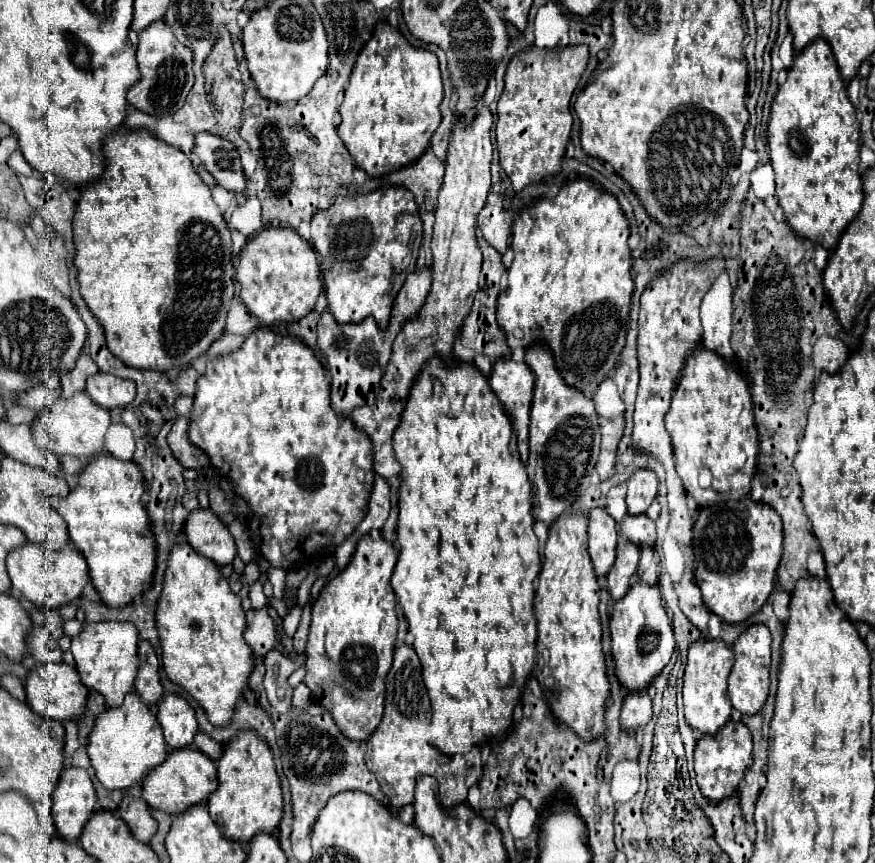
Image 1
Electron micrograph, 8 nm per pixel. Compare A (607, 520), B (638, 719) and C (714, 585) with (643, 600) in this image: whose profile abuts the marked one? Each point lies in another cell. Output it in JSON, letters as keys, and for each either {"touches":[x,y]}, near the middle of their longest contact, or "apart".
{"A":"apart","B":{"touches":[639,691]},"C":"apart"}

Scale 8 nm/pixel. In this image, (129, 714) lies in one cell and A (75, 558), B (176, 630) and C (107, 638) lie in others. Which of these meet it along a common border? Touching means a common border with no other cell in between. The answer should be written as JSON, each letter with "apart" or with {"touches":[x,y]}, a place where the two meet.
{"A":"apart","B":"apart","C":{"touches":[123,700]}}

